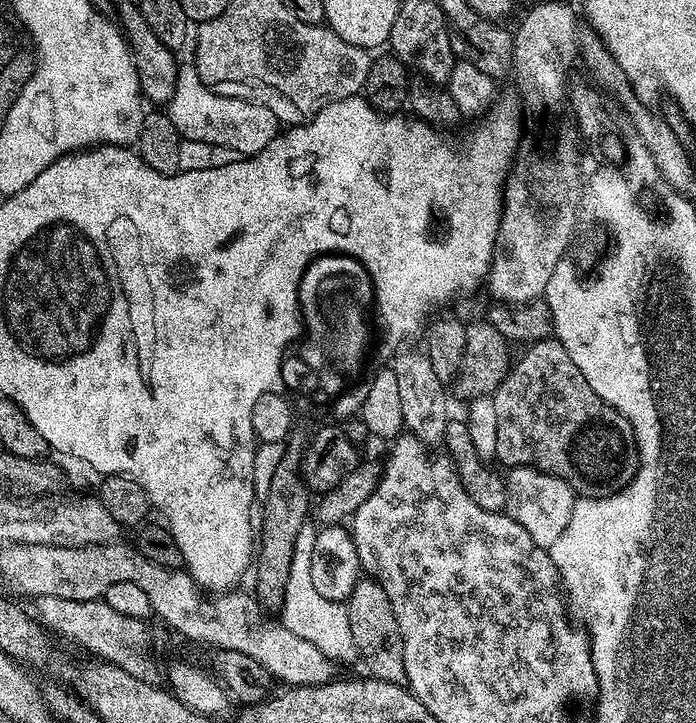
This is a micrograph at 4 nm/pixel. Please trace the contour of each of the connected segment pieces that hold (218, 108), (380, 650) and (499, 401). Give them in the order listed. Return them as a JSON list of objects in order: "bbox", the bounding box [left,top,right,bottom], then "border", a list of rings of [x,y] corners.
[{"bbox":[166,66,278,157],"border":[[[184,66],[180,68],[178,78],[174,82],[174,94],[168,99],[166,113],[178,134],[185,140],[211,142],[214,146],[230,146],[230,150],[238,150],[241,157],[253,156],[261,152],[278,135],[278,127],[276,128],[275,114],[266,105],[251,104],[244,99],[240,96],[218,95],[202,82],[202,78],[198,78],[195,67]]]},{"bbox":[346,578,404,684],"border":[[[362,578],[349,594],[346,607],[350,618],[350,634],[354,634],[354,646],[359,663],[364,663],[364,668],[373,680],[385,680],[395,684],[404,684],[404,663],[402,662],[402,634],[398,630],[398,618],[394,618],[394,610],[390,598],[386,598],[386,590],[374,578]]]},{"bbox":[491,340,638,497],"border":[[[539,340],[536,344],[527,345],[523,352],[524,357],[509,367],[506,378],[491,395],[498,417],[495,459],[501,460],[508,468],[536,468],[540,472],[554,474],[569,484],[577,497],[610,496],[625,488],[634,478],[638,463],[636,439],[626,417],[590,390],[590,382],[582,378],[582,370],[574,366],[570,354],[566,354],[559,340]]]}]

